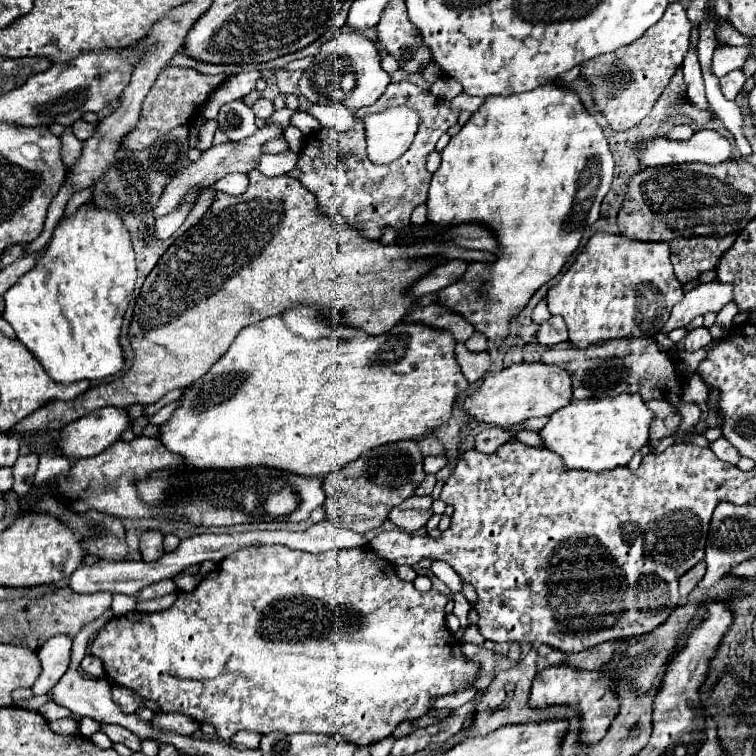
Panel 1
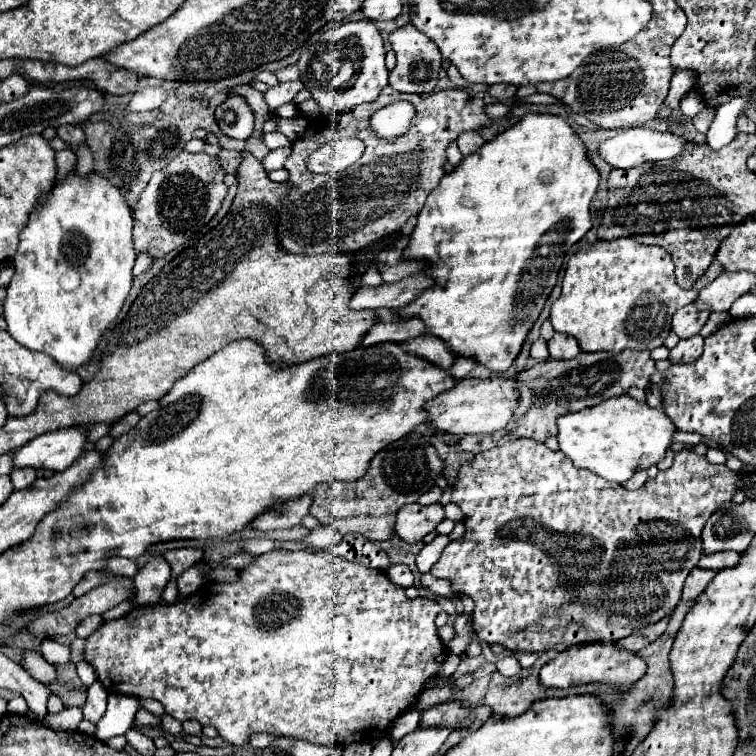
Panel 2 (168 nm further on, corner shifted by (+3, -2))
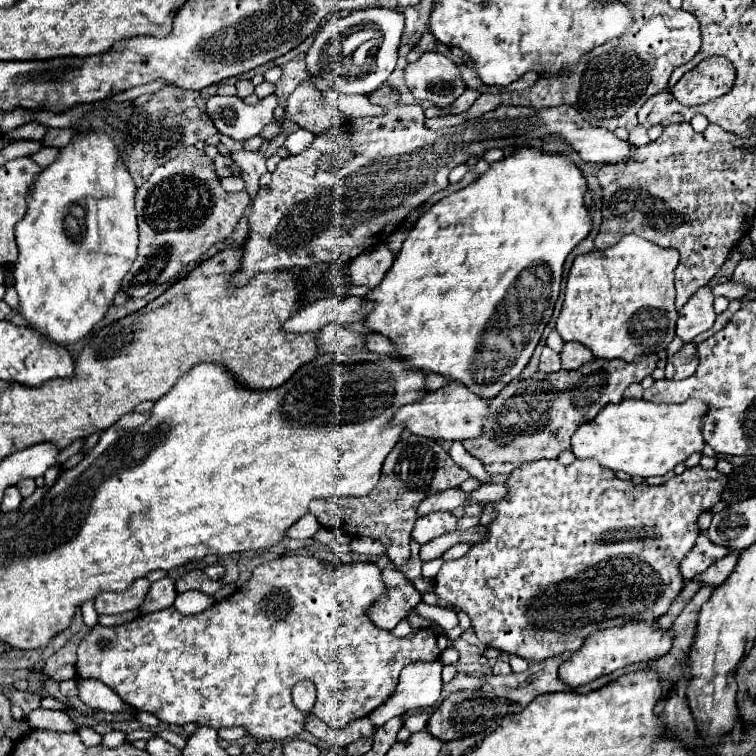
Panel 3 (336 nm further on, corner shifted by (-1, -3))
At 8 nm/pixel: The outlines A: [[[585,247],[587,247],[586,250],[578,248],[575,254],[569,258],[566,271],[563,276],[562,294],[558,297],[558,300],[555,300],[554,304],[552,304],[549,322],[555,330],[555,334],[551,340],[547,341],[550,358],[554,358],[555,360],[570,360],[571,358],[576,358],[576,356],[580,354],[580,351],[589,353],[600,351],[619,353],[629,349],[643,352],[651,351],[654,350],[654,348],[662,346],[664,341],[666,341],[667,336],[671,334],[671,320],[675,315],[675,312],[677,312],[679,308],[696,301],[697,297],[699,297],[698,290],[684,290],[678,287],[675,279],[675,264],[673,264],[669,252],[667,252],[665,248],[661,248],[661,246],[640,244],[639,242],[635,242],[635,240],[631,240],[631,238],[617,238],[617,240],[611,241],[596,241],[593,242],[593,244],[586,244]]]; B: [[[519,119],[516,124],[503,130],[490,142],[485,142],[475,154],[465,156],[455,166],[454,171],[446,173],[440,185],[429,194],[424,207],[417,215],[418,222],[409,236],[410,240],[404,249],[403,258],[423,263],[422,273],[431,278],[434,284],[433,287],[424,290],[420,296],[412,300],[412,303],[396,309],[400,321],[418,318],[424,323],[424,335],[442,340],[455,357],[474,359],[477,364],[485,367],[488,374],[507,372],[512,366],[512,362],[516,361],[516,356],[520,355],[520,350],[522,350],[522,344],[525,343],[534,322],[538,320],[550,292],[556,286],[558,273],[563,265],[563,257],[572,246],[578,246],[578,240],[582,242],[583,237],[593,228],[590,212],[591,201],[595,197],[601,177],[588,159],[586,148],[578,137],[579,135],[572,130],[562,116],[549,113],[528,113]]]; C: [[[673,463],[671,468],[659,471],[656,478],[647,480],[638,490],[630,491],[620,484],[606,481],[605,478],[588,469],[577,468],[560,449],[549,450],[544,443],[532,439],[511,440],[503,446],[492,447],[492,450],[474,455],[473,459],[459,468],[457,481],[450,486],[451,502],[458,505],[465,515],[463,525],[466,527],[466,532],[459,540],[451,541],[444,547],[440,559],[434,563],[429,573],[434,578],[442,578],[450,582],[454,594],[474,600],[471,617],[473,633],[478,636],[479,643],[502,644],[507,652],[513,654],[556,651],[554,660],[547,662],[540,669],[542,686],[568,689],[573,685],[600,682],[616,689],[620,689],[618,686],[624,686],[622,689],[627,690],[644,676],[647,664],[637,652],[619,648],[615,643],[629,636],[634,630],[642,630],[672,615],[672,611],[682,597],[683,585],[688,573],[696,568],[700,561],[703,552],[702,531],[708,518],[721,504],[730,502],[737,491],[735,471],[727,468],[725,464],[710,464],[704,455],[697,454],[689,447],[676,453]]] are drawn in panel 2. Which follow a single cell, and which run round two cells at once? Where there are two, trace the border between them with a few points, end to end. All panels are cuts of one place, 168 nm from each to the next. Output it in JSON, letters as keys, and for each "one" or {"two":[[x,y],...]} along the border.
{"A":{"two":[[555,332],[569,334],[581,350]]},"B":"one","C":{"two":[[614,643],[600,641],[579,643],[557,653]]}}

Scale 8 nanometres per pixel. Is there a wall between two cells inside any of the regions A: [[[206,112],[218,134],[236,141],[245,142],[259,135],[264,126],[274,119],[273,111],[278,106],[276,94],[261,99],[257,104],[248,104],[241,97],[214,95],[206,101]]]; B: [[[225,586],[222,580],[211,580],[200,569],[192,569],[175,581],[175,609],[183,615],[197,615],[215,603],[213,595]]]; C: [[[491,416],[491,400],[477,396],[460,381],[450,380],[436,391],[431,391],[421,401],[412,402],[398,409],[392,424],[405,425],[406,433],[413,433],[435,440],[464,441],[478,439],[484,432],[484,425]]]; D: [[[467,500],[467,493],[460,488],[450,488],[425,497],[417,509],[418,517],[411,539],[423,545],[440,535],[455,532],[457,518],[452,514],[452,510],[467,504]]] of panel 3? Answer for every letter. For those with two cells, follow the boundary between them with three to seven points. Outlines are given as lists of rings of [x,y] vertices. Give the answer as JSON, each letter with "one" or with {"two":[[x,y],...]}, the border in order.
{"A":"one","B":{"two":[[177,594],[184,590],[194,589],[201,590],[212,596]]},"C":"one","D":{"two":[[451,512],[436,510],[418,516]]}}

